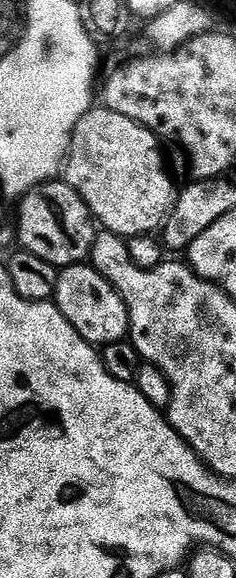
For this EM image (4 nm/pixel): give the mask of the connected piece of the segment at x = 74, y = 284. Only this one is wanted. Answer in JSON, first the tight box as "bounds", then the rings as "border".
{"bounds":[53,263,131,347],"border":[[[89,263],[69,265],[59,269],[59,278],[53,298],[61,315],[73,323],[73,327],[90,345],[102,347],[124,340],[131,324],[121,295]]]}

